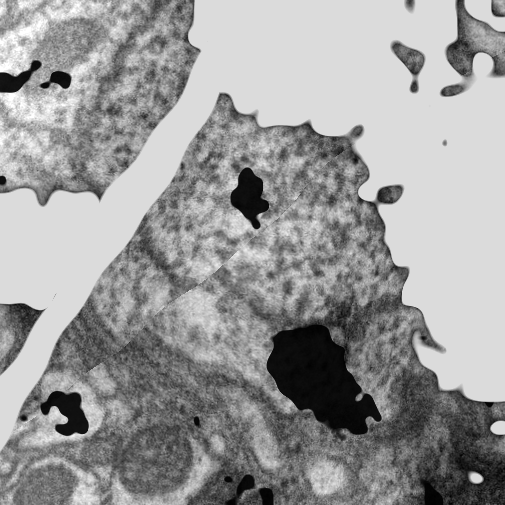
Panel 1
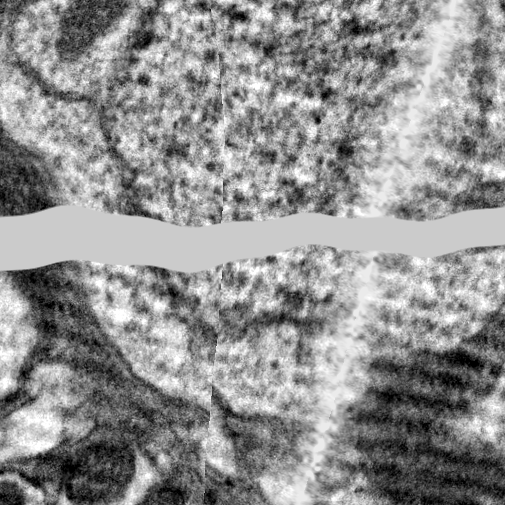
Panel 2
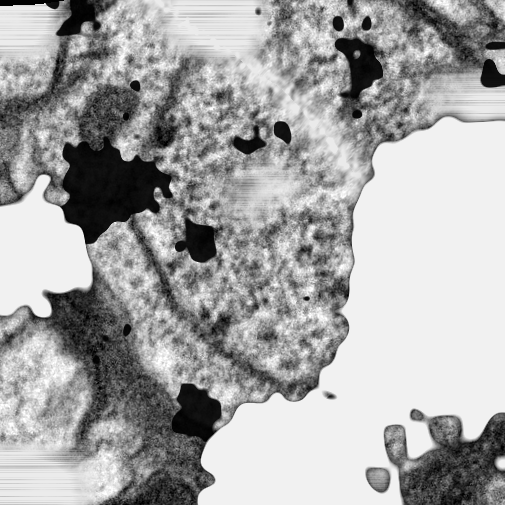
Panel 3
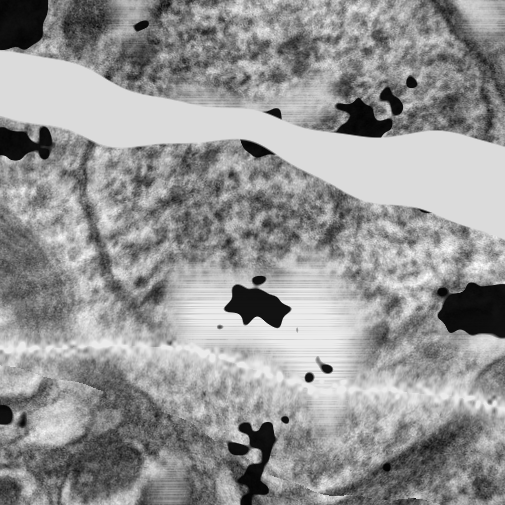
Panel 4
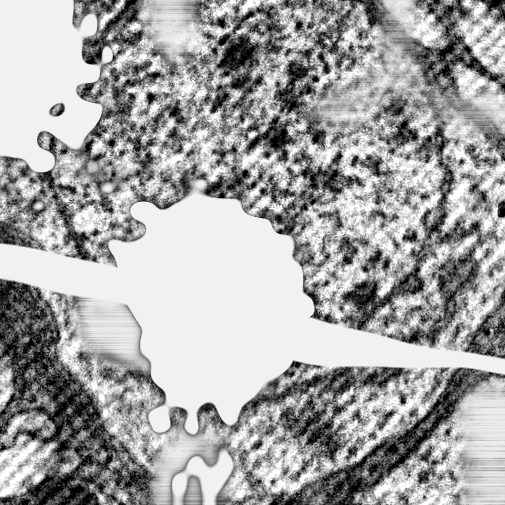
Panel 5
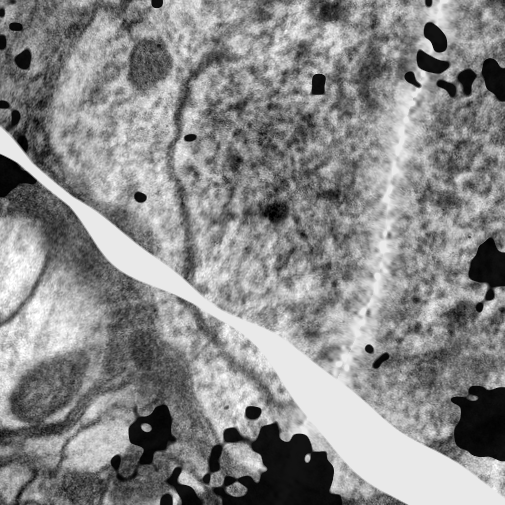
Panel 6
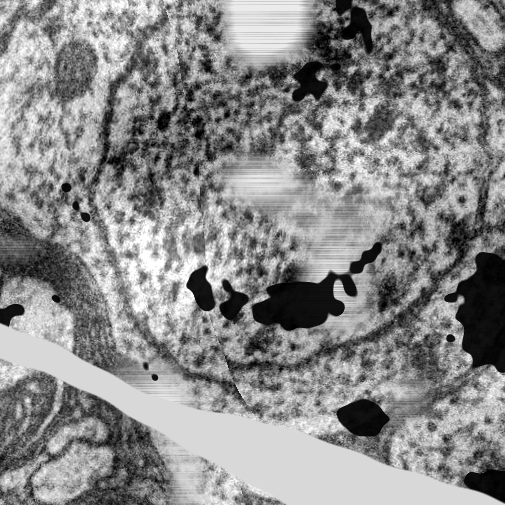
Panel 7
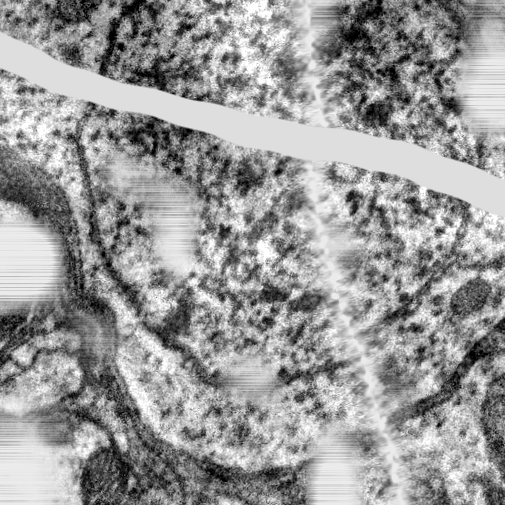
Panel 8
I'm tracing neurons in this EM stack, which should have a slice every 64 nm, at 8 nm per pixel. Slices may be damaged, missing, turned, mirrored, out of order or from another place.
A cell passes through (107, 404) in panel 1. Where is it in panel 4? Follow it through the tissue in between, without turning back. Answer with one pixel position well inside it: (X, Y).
(106, 420)

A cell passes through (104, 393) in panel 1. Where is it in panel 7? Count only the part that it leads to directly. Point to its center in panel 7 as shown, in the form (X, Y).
(92, 429)

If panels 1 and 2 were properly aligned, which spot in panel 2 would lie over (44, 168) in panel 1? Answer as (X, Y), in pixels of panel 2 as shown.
(81, 139)

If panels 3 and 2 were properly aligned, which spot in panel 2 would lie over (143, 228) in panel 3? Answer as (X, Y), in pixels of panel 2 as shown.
(111, 128)

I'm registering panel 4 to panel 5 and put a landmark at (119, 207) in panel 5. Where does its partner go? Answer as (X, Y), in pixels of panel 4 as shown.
(149, 205)

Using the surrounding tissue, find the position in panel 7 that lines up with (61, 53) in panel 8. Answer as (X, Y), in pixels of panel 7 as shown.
(60, 134)

